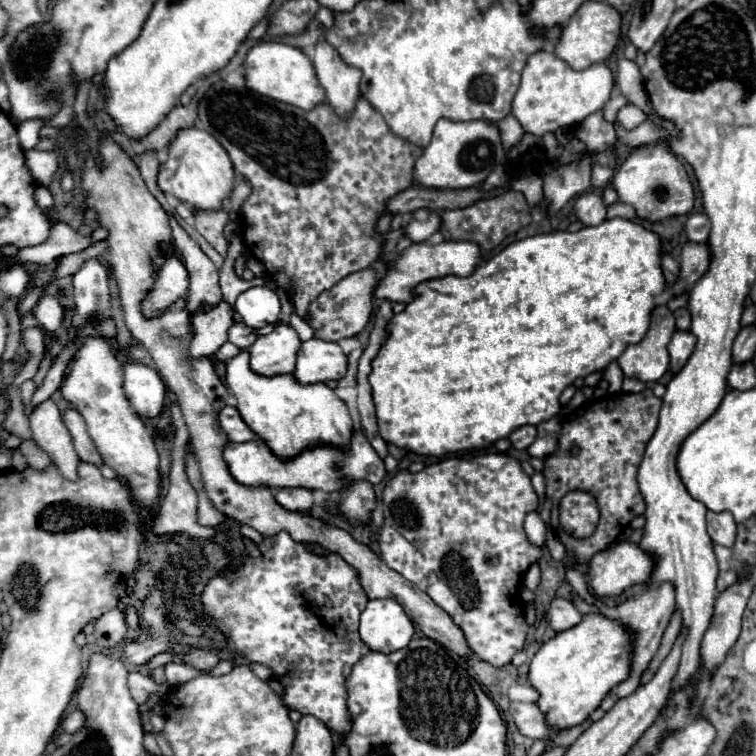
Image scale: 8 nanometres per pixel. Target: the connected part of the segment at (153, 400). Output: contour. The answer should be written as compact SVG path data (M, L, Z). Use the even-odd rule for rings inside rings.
M138 362L124 364L124 392L138 416L154 418L164 408L166 386L150 366Z

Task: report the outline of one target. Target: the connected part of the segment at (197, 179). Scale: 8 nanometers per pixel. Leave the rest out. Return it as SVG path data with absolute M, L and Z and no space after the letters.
M182 128L168 146L168 158L160 164L158 186L166 194L194 204L198 210L218 210L234 190L234 166L220 142L200 128Z

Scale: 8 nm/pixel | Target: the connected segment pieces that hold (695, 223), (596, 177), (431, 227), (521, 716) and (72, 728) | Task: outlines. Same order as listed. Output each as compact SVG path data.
M690 214L684 230L690 242L702 244L710 234L710 222L706 222L706 214Z
M594 166L592 168L592 188L596 188L596 190L602 190L602 188L606 188L608 184L610 184L610 178L612 178L612 170L610 168L606 168L606 166Z
M416 210L410 224L406 226L406 236L412 242L424 242L440 228L440 214L434 210Z
M510 702L510 708L508 708L516 728L520 734L536 740L536 738L548 738L548 736L554 736L556 730L550 730L546 726L546 718L544 714L538 710L536 704L524 704L524 702Z
M72 710L72 712L64 718L64 722L62 722L62 730L74 734L78 728L84 726L84 720L86 720L86 716L84 716L80 710Z

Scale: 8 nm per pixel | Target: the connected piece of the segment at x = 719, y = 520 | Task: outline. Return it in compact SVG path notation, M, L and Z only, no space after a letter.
M706 514L706 526L708 526L708 534L712 538L714 544L720 546L734 546L736 540L736 522L734 518L730 518L730 514Z

